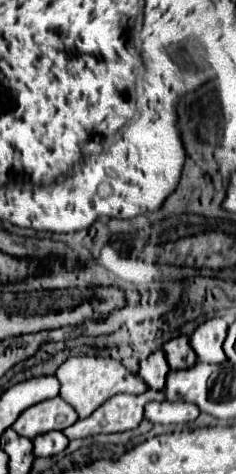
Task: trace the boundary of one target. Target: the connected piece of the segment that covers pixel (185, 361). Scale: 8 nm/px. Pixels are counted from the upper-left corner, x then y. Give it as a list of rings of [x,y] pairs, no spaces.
[[[176,337],[176,339],[170,339],[166,345],[164,345],[164,355],[166,355],[166,361],[170,365],[172,371],[178,371],[178,369],[190,369],[196,365],[196,353],[194,349],[190,347],[188,343],[188,337]]]

